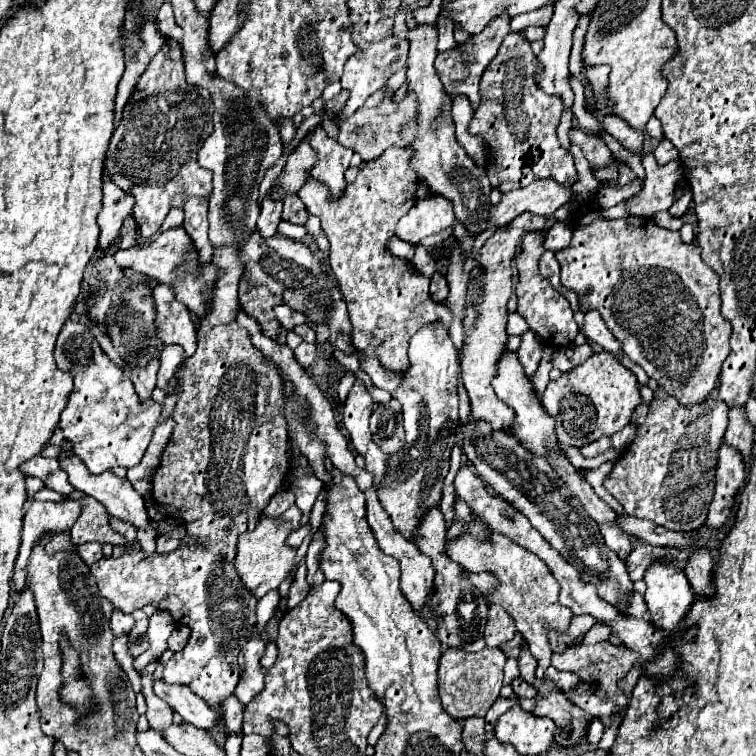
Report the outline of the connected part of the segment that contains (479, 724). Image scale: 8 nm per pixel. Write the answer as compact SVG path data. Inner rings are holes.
M471 717L464 720L462 741L468 753L478 755L483 752L482 742L487 739L484 730L485 720L480 717Z

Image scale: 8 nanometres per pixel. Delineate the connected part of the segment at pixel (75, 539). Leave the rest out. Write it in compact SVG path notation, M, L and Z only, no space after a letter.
M72 492L68 494L68 498L80 502L82 506L82 514L78 516L78 520L74 522L74 526L70 528L70 538L72 544L82 544L82 542L100 542L100 544L124 544L124 538L118 536L108 520L108 512L104 512L104 506L98 500L92 500L92 496L86 496L82 492Z

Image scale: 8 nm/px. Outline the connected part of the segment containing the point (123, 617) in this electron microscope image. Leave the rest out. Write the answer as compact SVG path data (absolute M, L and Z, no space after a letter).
M114 612L112 620L110 620L110 628L112 628L114 638L118 638L122 634L130 636L130 630L134 628L134 618L130 614L124 614L124 612Z

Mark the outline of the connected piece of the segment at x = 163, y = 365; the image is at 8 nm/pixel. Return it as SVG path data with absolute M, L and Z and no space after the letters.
M170 344L164 346L160 350L160 370L158 370L158 388L166 390L166 384L170 378L174 378L174 370L176 366L182 362L184 358L184 348L180 348L178 344Z

